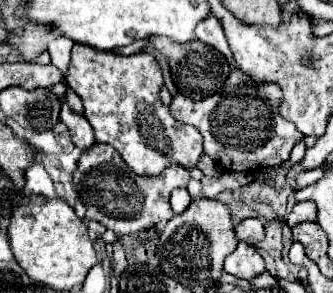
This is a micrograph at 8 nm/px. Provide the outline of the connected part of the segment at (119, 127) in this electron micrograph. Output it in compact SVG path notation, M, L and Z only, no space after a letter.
M75 44L65 82L83 100L83 116L93 126L95 142L111 144L135 174L159 176L171 164L197 168L203 156L203 136L195 126L177 124L169 114L169 106L161 104L159 88L163 76L153 54L121 56Z

